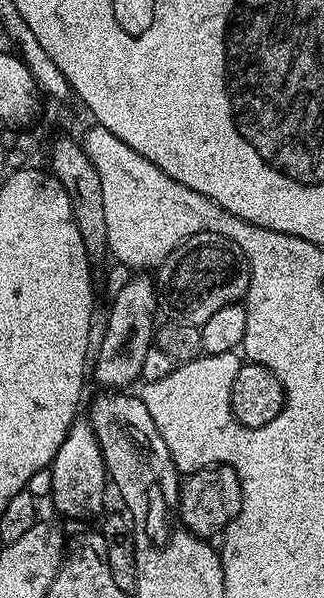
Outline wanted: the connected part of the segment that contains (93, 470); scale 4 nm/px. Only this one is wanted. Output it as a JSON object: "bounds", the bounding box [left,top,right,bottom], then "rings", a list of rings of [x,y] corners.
{"bounds":[48,424,107,518],"rings":[[[74,424],[67,432],[67,440],[59,444],[59,452],[55,452],[52,467],[48,471],[53,489],[51,495],[53,506],[59,513],[66,514],[69,518],[89,518],[92,514],[100,515],[106,509],[104,506],[107,475],[103,452],[99,448],[99,440],[93,427],[89,424],[81,425]]]}

